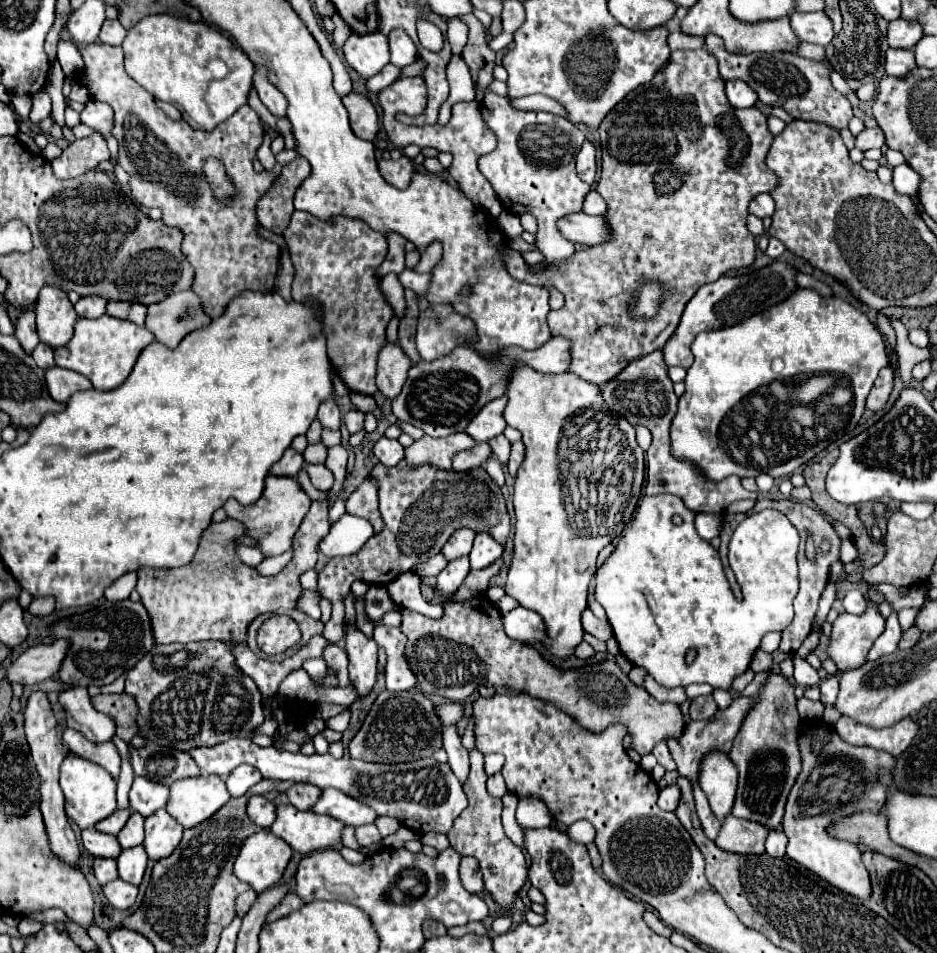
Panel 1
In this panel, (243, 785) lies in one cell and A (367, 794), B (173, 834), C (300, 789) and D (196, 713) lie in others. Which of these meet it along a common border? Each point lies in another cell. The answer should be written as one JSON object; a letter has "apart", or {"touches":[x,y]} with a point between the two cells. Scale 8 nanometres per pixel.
{"A":{"touches":[247,764]},"B":"apart","C":"apart","D":"apart"}

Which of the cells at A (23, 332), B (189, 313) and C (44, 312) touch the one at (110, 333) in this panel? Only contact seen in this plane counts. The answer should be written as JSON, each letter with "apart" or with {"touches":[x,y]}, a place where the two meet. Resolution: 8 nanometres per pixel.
{"A":"apart","B":{"touches":[150,331]},"C":{"touches":[71,337]}}

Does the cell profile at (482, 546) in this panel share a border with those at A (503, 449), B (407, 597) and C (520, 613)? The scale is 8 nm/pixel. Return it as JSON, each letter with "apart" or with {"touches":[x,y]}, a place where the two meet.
{"A":"apart","B":"apart","C":"apart"}

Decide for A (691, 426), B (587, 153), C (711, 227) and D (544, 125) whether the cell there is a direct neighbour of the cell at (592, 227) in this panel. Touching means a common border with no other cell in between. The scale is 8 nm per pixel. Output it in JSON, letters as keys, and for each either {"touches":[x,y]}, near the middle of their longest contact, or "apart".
{"A":"apart","B":"apart","C":{"touches":[609,228]},"D":{"touches":[559,229]}}

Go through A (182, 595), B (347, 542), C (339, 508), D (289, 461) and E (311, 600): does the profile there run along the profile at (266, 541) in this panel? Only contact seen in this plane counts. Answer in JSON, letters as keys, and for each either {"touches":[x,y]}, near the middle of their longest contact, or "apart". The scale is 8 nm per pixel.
{"A":{"touches":[300,524]},"B":"apart","C":"apart","D":{"touches":[282,476]},"E":"apart"}

